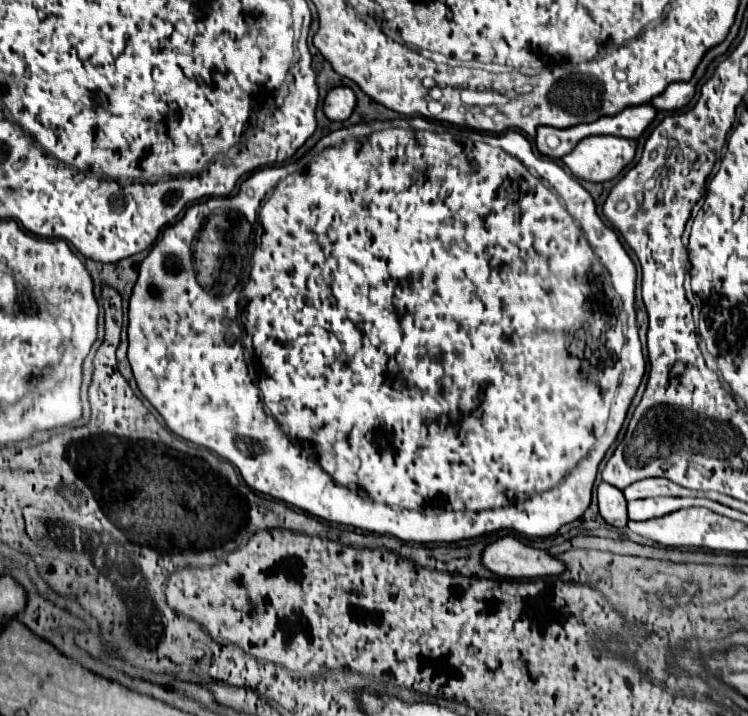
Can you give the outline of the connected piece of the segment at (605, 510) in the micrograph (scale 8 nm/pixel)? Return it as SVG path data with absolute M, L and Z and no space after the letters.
M601 483L597 495L599 495L599 511L603 519L613 527L625 527L629 519L627 519L627 501L623 493L609 483Z

